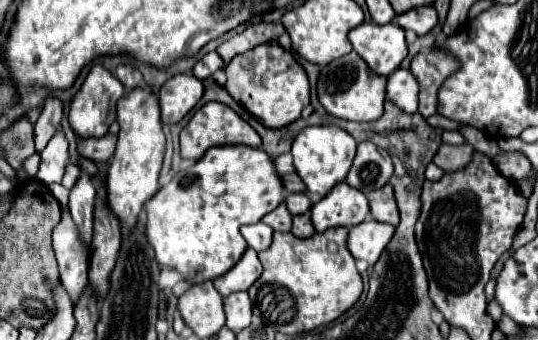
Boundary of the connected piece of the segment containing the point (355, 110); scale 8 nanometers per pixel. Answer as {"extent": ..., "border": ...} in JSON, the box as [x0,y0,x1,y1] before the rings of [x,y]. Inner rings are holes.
{"extent":[318,51,386,121],"border":[[[354,51],[328,63],[320,71],[318,79],[318,99],[322,107],[340,119],[348,121],[374,121],[384,111],[384,95],[386,95],[386,77],[376,75],[368,69],[368,65]]]}

